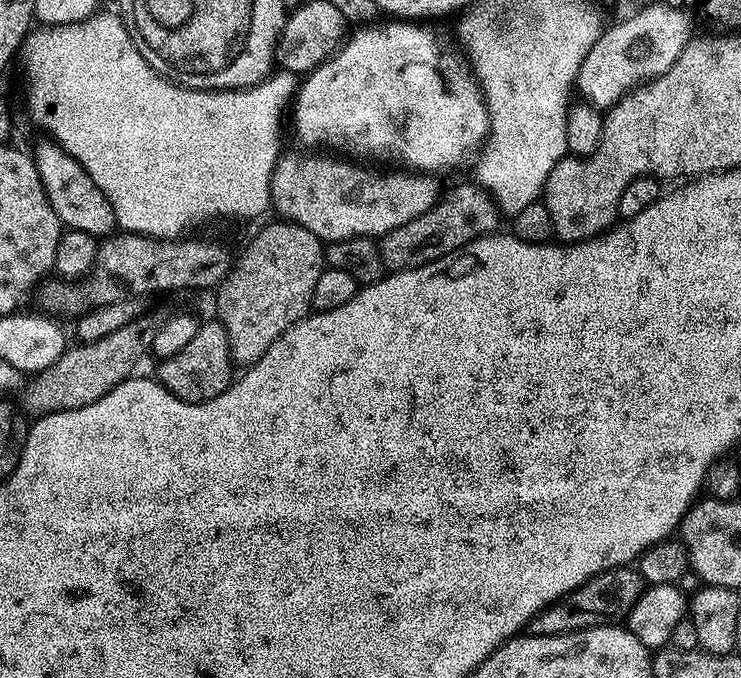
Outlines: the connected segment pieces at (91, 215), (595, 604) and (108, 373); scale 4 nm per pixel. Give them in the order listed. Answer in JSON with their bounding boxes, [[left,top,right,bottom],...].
[[34,143,117,238],[528,567,646,636],[19,318,153,418]]

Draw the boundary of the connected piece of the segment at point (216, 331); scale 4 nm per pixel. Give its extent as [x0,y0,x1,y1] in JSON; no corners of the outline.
[154,318,234,404]

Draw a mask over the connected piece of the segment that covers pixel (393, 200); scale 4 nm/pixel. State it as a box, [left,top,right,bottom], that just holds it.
[271,152,442,242]

